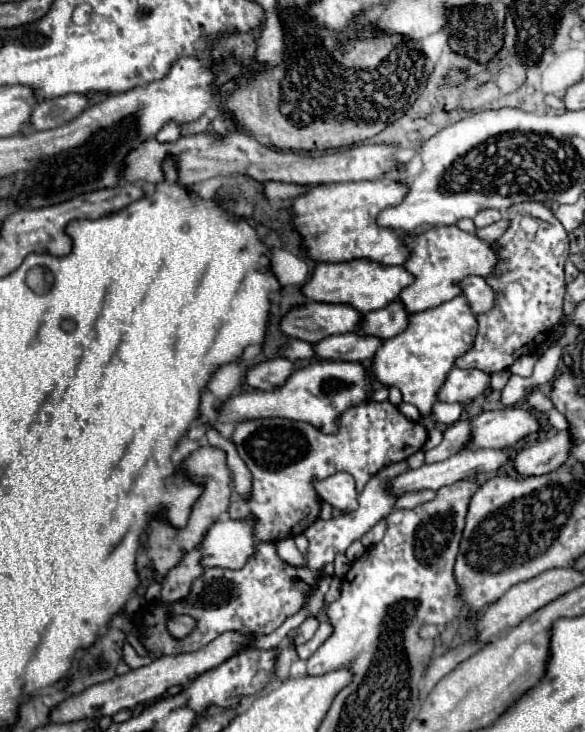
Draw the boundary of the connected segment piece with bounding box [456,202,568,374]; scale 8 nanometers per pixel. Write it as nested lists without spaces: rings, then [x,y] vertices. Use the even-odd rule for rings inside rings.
[[[524,202],[512,206],[510,230],[494,242],[500,262],[496,276],[486,278],[494,290],[500,292],[498,306],[490,314],[478,316],[478,336],[474,348],[458,358],[458,368],[478,368],[486,374],[494,374],[510,368],[520,356],[534,354],[542,342],[550,336],[550,330],[564,314],[564,262],[568,258],[568,232],[556,220],[552,208],[542,202]]]

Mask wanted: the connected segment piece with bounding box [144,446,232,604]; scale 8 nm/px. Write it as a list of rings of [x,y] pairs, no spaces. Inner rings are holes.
[[[202,446],[198,448],[196,452],[192,452],[192,456],[188,456],[184,462],[182,462],[182,470],[186,470],[190,474],[192,480],[196,482],[204,482],[206,484],[206,490],[204,494],[196,500],[196,504],[192,506],[192,514],[188,518],[188,524],[180,530],[172,530],[170,526],[166,526],[164,522],[152,522],[150,528],[148,528],[148,540],[146,540],[146,552],[148,556],[156,562],[156,590],[154,592],[146,592],[146,600],[150,604],[156,604],[158,598],[160,598],[160,586],[162,586],[162,580],[164,576],[168,574],[170,568],[178,566],[182,556],[192,550],[192,548],[198,548],[204,540],[204,534],[206,530],[220,518],[228,512],[228,504],[230,504],[230,498],[232,498],[232,490],[230,490],[230,482],[232,482],[232,472],[226,464],[226,452],[220,450],[220,448],[214,448],[214,446]]]

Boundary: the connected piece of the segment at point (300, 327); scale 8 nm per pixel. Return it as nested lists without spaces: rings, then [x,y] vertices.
[[[308,302],[290,310],[280,322],[280,328],[292,338],[316,344],[328,336],[358,330],[362,318],[364,314],[348,304]]]

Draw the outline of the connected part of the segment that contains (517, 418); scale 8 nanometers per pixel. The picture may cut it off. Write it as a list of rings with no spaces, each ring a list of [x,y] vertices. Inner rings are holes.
[[[508,406],[502,410],[482,412],[474,418],[474,442],[470,446],[514,446],[516,442],[524,440],[526,436],[532,436],[540,432],[540,416],[536,412],[530,412],[522,406]]]

